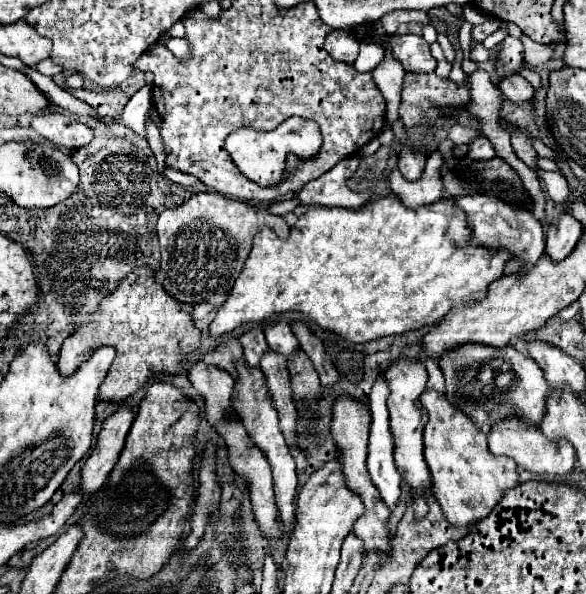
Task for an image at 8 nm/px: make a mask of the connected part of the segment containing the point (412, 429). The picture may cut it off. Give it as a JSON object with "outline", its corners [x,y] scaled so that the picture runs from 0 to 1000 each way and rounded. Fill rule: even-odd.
{"outline":[[[684,604],[684,608],[667,611],[660,618],[657,631],[664,641],[664,655],[667,655],[667,662],[660,668],[660,685],[664,685],[667,732],[674,742],[674,783],[684,793],[688,806],[701,820],[705,860],[708,860],[708,874],[715,877],[732,860],[729,823],[735,823],[735,793],[732,793],[725,769],[722,769],[722,719],[729,712],[729,692],[715,678],[715,665],[725,658],[725,645],[729,645],[729,625],[725,625],[725,614],[715,608]]]}

